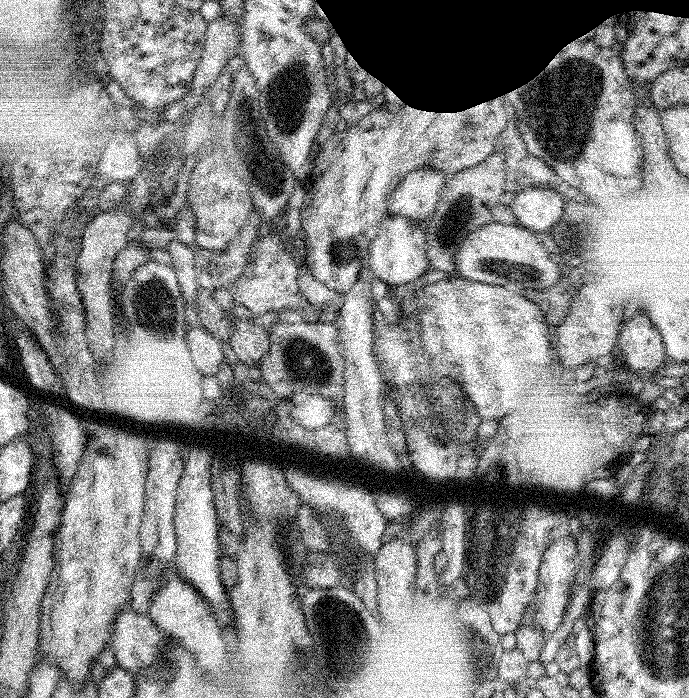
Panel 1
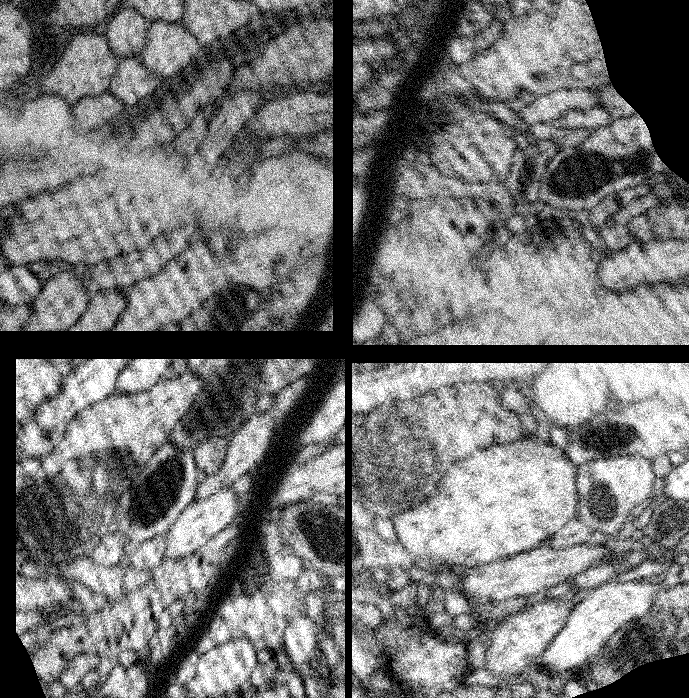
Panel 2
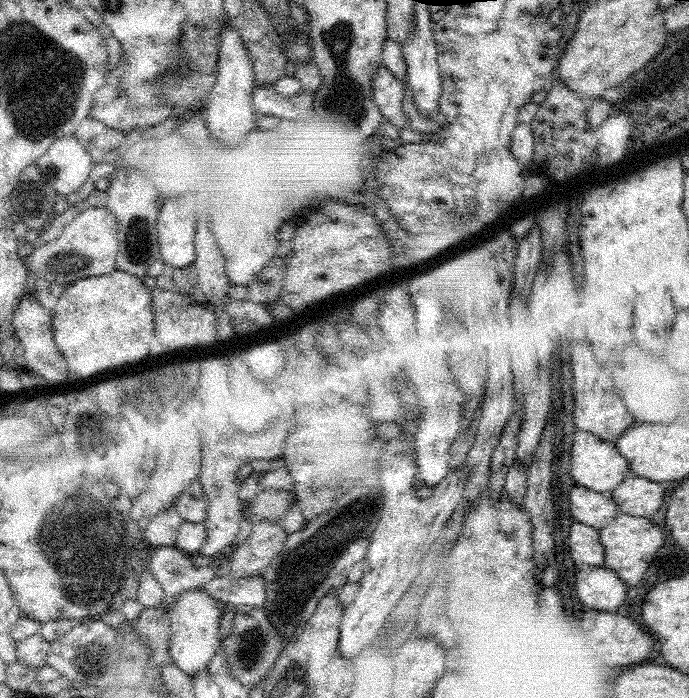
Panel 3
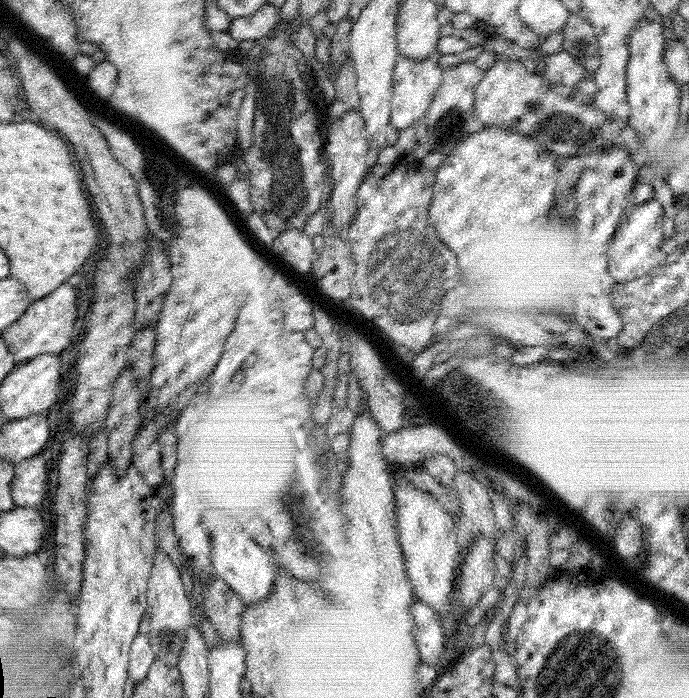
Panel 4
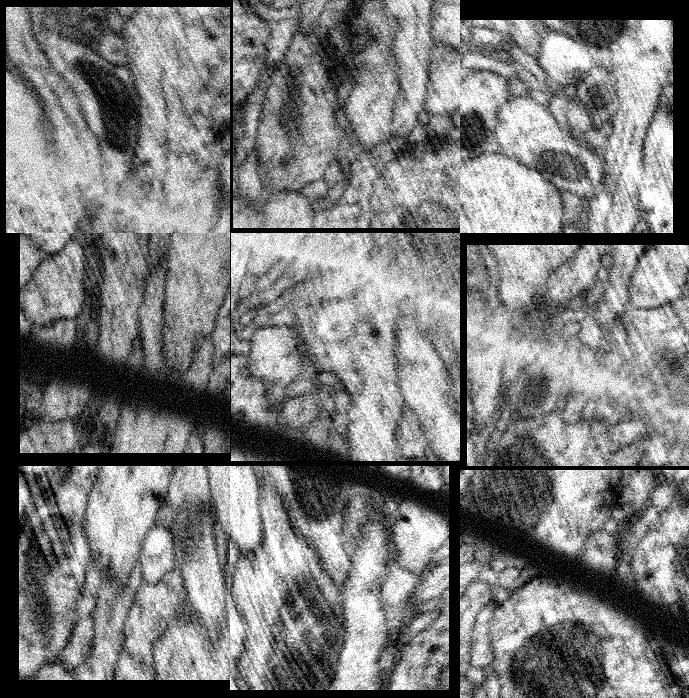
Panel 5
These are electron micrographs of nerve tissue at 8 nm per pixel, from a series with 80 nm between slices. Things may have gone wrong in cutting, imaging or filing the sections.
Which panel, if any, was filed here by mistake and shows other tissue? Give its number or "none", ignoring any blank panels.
none

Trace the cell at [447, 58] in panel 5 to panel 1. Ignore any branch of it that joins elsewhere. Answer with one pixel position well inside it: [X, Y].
[398, 253]

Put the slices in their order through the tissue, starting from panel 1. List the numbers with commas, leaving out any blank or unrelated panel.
1, 2, 3, 5, 4

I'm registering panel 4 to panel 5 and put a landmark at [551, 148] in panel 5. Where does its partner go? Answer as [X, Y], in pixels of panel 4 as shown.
[535, 112]

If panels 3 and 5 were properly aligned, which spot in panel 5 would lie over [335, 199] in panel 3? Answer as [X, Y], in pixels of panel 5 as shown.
[306, 62]

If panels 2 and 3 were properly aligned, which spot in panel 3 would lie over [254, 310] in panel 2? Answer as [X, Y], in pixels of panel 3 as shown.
[352, 489]

